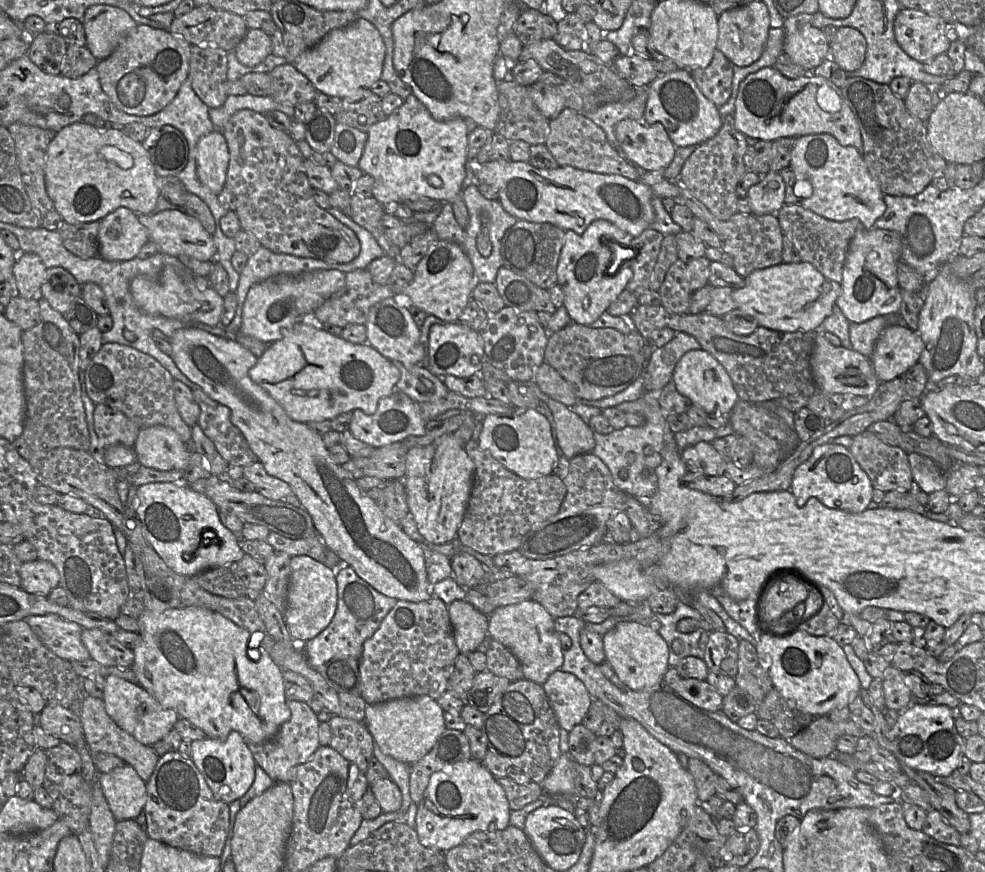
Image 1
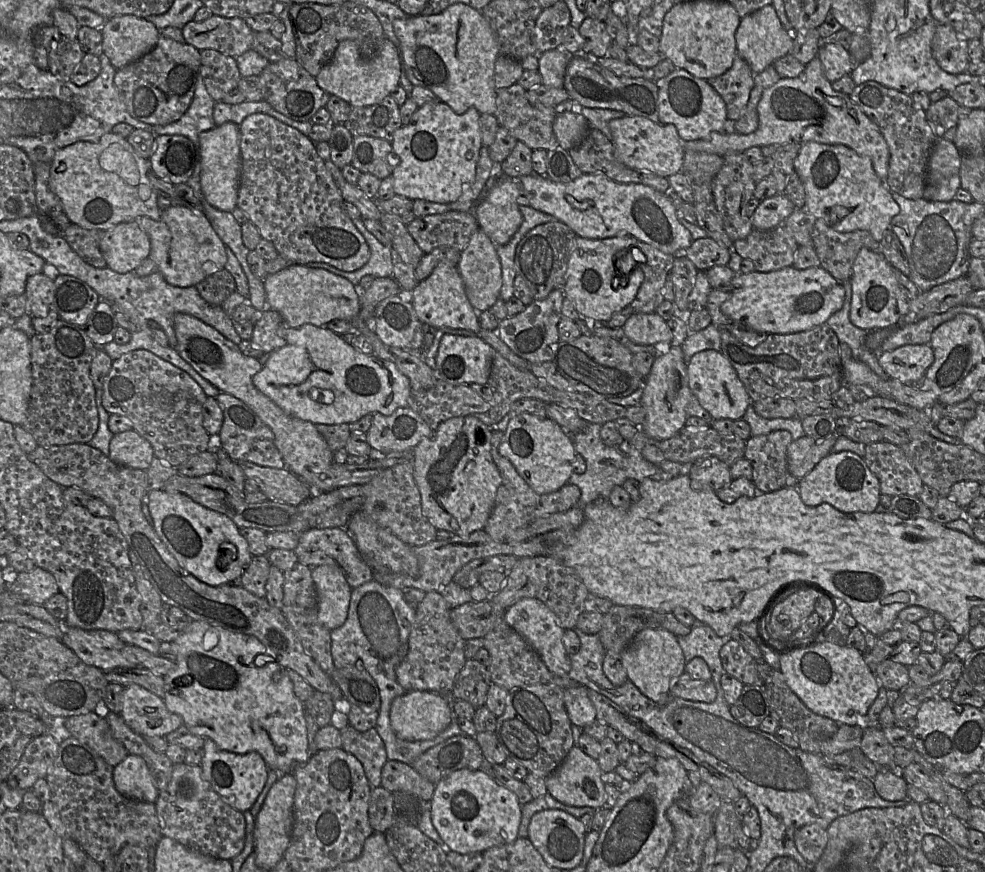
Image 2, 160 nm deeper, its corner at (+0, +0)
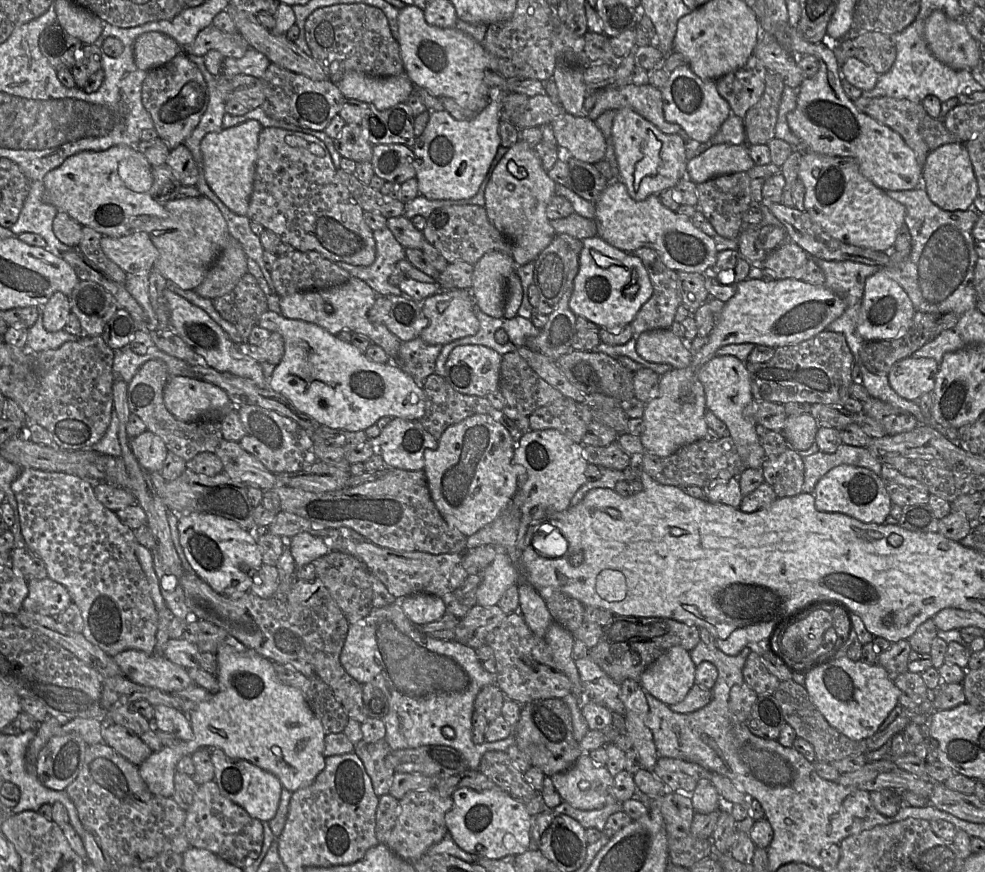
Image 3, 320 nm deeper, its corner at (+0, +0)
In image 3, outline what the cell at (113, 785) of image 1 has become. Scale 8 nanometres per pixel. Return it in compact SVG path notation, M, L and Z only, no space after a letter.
M225 642L219 646L216 658L215 676L218 681L218 690L212 694L210 700L196 704L189 713L185 713L192 726L193 740L153 752L138 766L139 774L149 790L154 794L172 798L178 762L182 757L192 755L205 747L221 748L231 758L247 760L271 772L278 777L283 787L291 792L311 784L325 768L324 739L326 734L321 721L309 707L305 693L281 682L271 660L243 645Z

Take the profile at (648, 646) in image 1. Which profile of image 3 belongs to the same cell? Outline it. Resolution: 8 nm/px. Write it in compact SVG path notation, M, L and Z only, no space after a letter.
M673 646L642 673L639 684L646 693L671 706L681 702L695 684L695 671L690 653Z

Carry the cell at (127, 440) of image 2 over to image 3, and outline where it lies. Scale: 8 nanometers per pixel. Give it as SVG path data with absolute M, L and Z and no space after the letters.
M148 430L131 438L130 446L138 462L150 472L161 470L169 452L163 440Z

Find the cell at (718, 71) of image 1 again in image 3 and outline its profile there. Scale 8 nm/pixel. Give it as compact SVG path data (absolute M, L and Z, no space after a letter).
M753 53L746 63L716 80L719 94L729 103L732 114L744 118L765 91L767 68Z

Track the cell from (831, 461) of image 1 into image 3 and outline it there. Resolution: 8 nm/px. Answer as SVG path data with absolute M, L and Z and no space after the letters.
M842 464L828 471L813 491L818 511L840 513L863 523L882 525L890 514L891 498L879 475L864 467Z

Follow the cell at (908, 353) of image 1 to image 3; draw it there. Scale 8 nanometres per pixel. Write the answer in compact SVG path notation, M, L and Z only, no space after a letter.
M910 356L897 361L887 375L899 396L918 402L924 394L932 393L938 370L934 359Z

